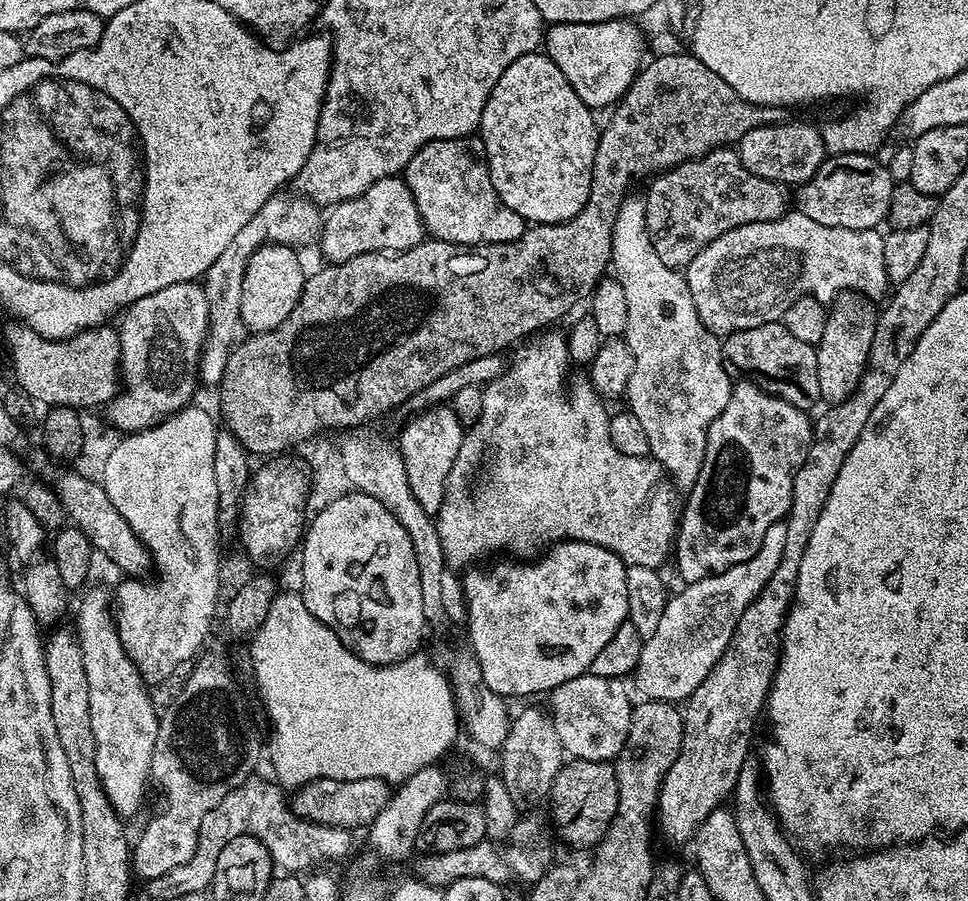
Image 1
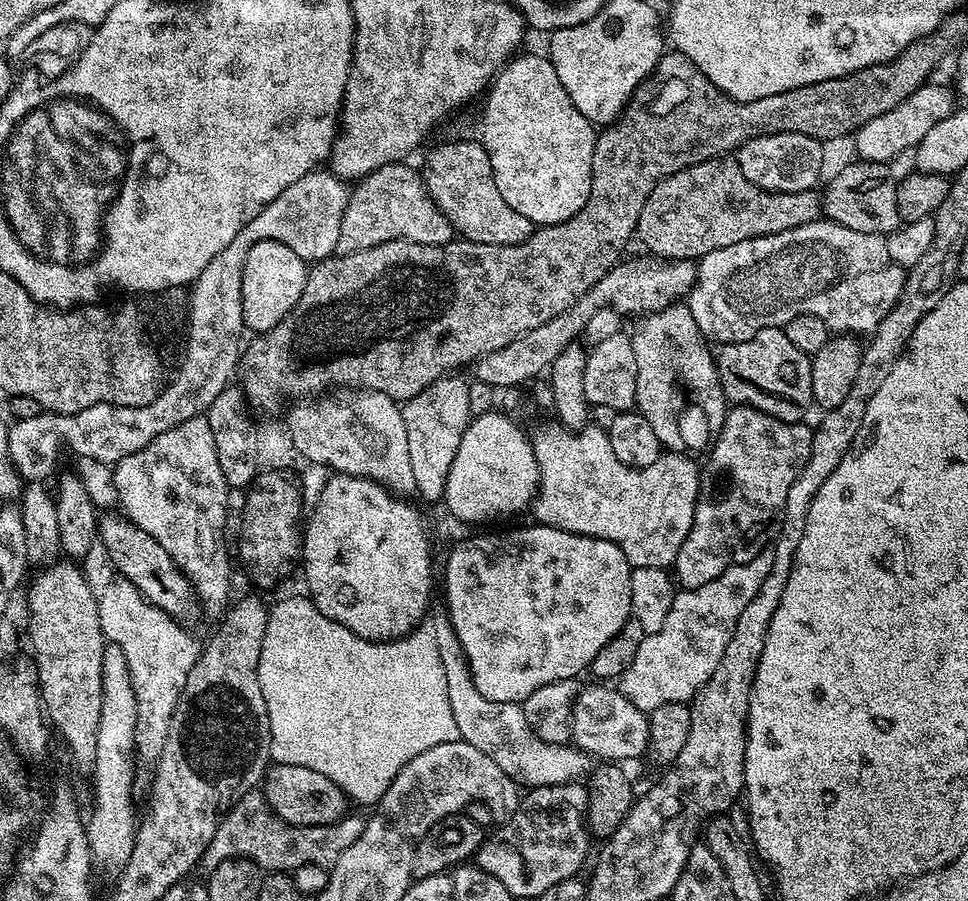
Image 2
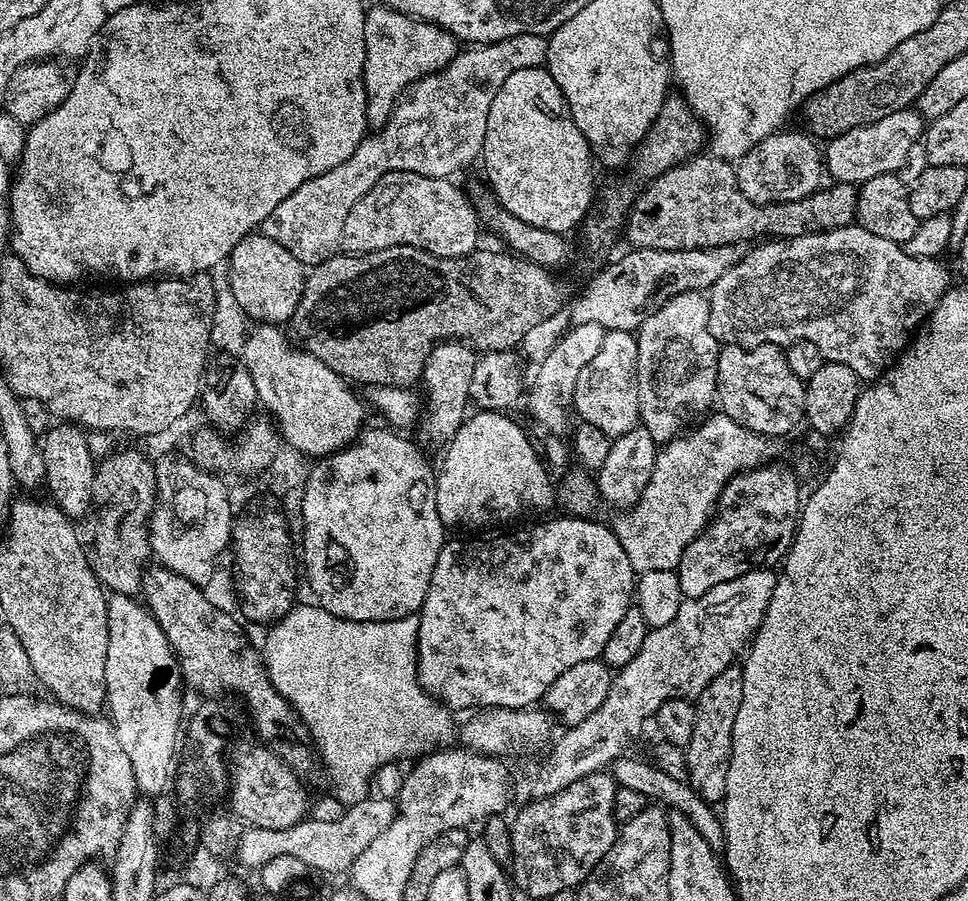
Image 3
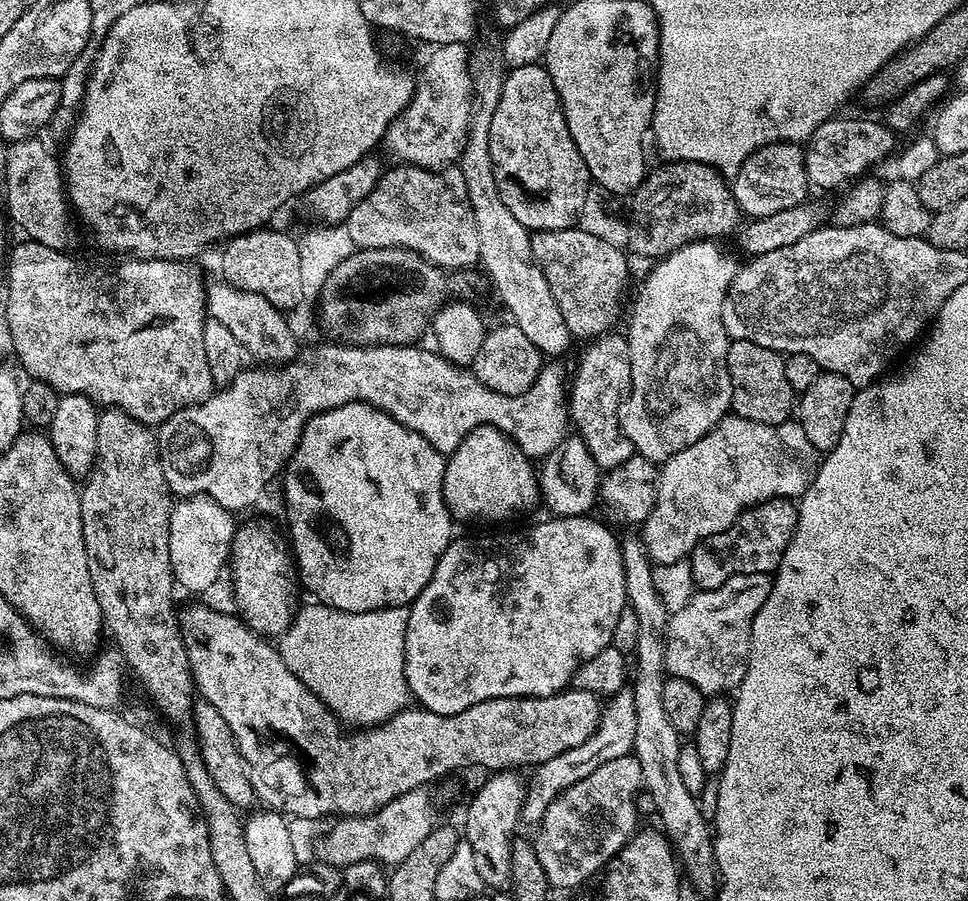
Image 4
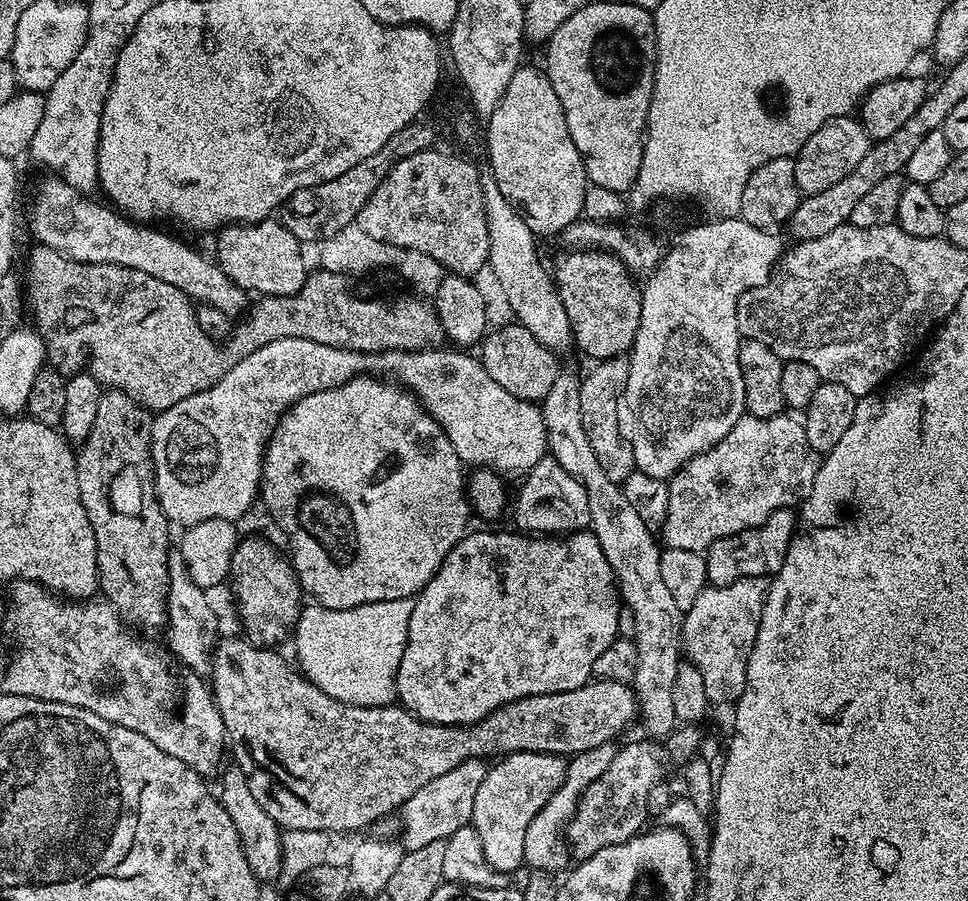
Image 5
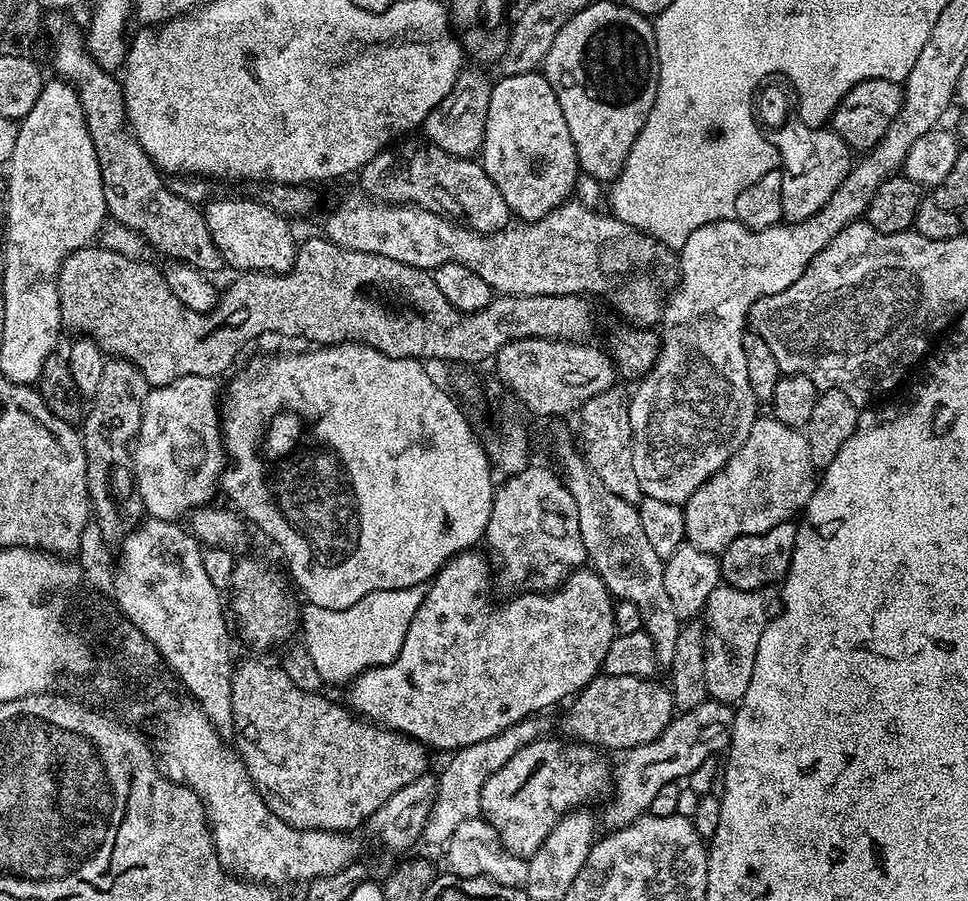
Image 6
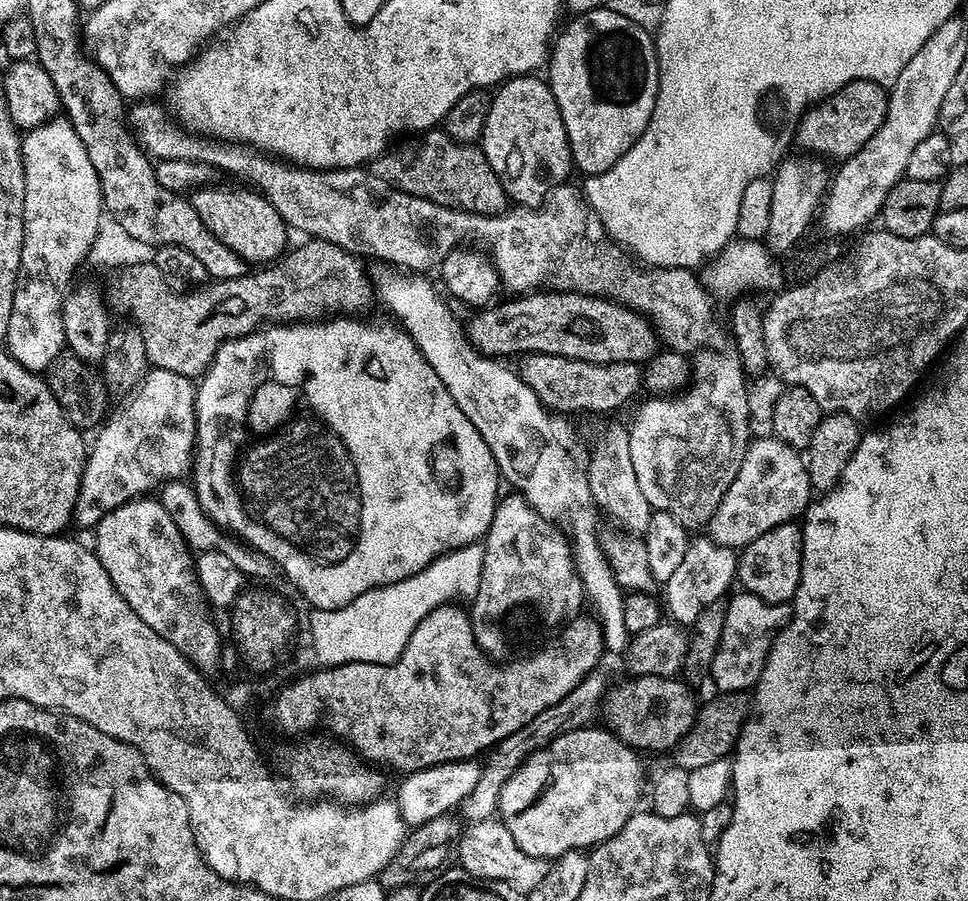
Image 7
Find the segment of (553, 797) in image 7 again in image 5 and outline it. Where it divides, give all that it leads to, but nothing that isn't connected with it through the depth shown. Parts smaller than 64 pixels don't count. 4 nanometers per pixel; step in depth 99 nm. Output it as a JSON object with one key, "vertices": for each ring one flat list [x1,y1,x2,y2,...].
{"vertices":[[514,752,489,767,482,778,482,786,478,786,478,794,474,794,474,810,470,826,478,834,478,842,482,844,482,854,486,856,486,862,496,872,511,874,522,868,526,826,530,826,530,822,534,820,534,814,541,812,550,797,560,789,565,771,565,757,551,756,541,752]]}

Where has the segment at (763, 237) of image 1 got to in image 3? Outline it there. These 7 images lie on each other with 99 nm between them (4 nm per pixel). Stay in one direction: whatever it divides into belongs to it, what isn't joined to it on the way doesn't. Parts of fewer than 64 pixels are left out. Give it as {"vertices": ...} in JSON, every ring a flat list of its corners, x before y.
{"vertices":[[859,226,789,240,770,238,749,247,748,253,708,289,710,334,721,345,745,348,758,344,787,346,795,340,814,342,827,363,850,366,862,382,871,382,899,357,948,291,948,272,940,263,939,259,914,258,890,238,878,238,878,234]]}

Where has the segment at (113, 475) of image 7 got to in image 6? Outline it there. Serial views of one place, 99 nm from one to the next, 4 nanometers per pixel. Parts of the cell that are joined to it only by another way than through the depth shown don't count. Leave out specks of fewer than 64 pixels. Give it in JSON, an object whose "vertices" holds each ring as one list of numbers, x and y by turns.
{"vertices":[[187,376,186,378,178,378,174,382,170,382,161,388,152,388,148,393,148,397,144,399,144,413,142,414,142,426,140,433,136,436,136,443,132,449,132,462,134,465,134,492,138,497,143,511,149,517,154,519,166,519,179,521,184,516,195,512,197,508,213,503,212,495,218,492,218,481,223,477,226,467,226,453,224,451,224,437,220,430,220,414,218,411,218,396,216,400,216,391,221,391,221,381,215,376]]}

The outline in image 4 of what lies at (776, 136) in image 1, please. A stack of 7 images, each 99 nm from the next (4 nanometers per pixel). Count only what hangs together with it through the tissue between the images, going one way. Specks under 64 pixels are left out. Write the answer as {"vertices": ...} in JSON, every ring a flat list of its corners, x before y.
{"vertices":[[800,144,762,146,736,169,731,186,741,213,748,218,778,214,778,210,790,210,790,206,798,206,810,196,804,148]]}

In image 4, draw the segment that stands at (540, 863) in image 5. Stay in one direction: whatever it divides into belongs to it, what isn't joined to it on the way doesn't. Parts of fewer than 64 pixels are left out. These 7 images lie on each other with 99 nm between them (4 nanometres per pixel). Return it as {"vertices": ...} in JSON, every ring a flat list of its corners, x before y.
{"vertices":[[621,690,607,701,600,713,600,721,594,734,590,734,590,738,586,738,586,742,582,742,582,746,574,746,574,750,566,750,566,754,558,754,558,758,550,758,550,762,535,765,533,772,536,773,533,774,532,780,530,776,526,784,519,823,539,826,550,802,554,802,554,798,558,798,558,794,562,794,570,786,574,786,574,782,582,782,582,778,594,774,594,770,598,770,598,766,602,766,602,762,610,762,614,758,629,755,633,751,635,725,636,711,632,692]]}

